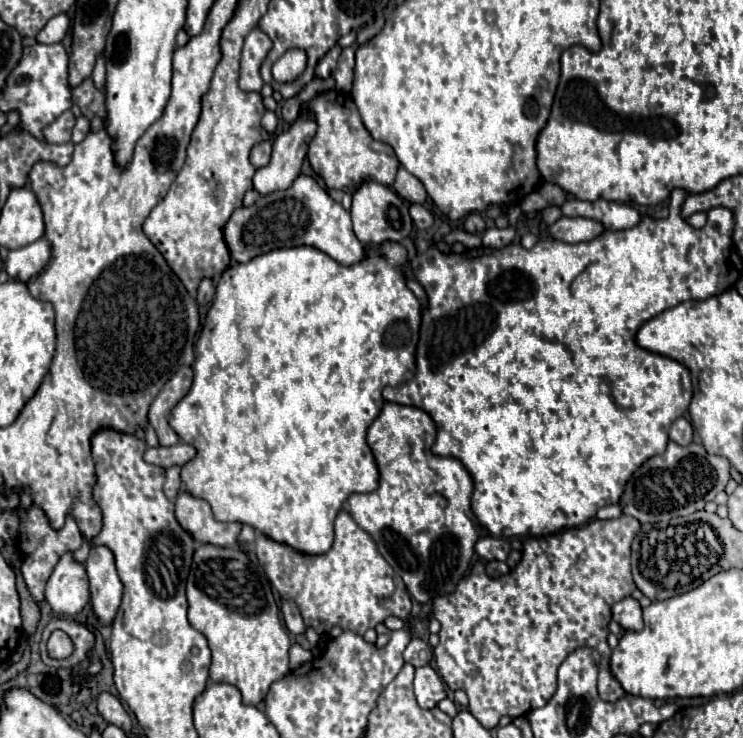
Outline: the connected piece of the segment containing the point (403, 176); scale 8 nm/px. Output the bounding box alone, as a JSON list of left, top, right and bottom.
[394,168,426,204]

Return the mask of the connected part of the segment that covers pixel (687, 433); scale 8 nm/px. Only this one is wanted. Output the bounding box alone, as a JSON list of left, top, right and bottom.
[668,418,692,446]

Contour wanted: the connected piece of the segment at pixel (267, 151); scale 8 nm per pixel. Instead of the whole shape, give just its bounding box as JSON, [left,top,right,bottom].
[250,142,272,168]

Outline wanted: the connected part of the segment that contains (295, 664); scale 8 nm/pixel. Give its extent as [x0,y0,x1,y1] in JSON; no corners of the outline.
[290,644,312,670]

